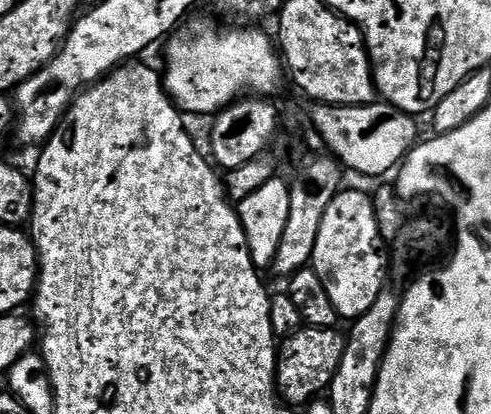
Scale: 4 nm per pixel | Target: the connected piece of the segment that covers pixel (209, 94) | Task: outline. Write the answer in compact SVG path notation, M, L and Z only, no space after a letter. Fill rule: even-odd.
M194 18L184 21L165 42L165 85L180 111L214 116L250 94L275 96L271 94L278 92L283 78L285 82L285 66L272 35L270 38L263 30L250 30L247 24L222 30L207 18Z

